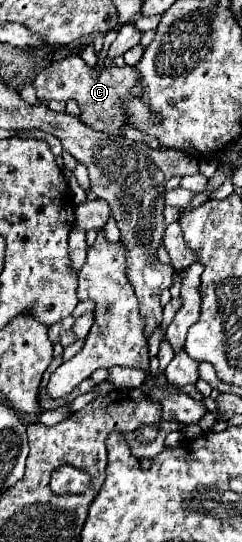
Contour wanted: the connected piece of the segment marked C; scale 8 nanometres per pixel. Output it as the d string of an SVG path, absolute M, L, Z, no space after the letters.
M77 54L67 56L65 60L51 64L47 70L37 74L33 86L35 86L37 98L43 102L77 100L77 104L81 108L81 116L79 116L81 122L97 132L107 132L111 136L121 134L123 126L129 124L129 120L125 116L125 100L137 98L143 94L137 68L131 68L131 66L123 66L123 68L93 66L93 68L89 68Z

